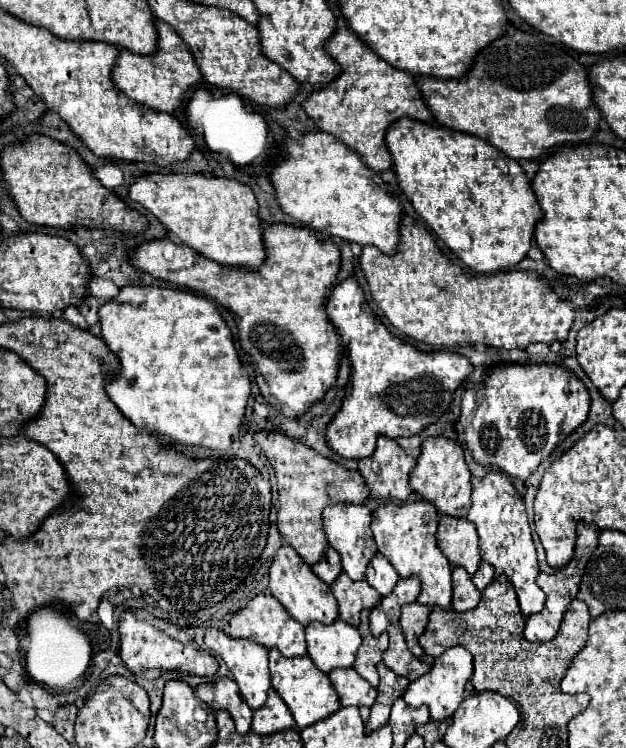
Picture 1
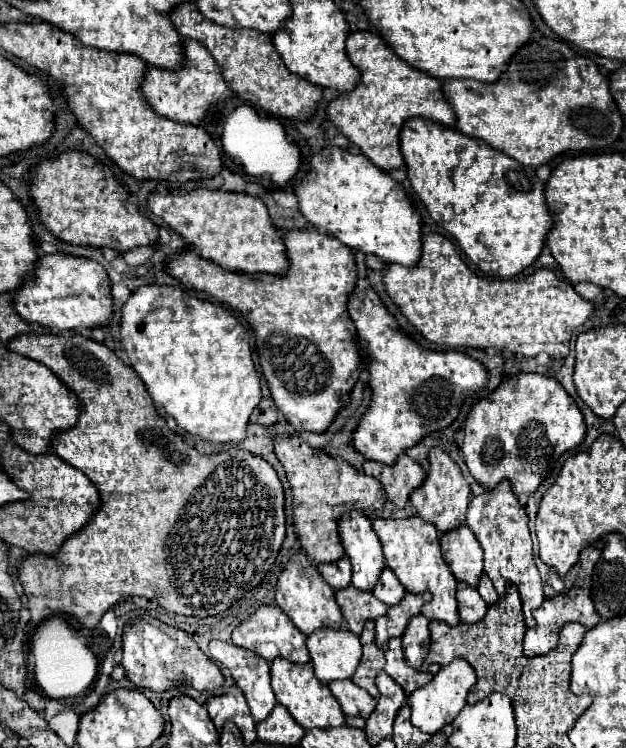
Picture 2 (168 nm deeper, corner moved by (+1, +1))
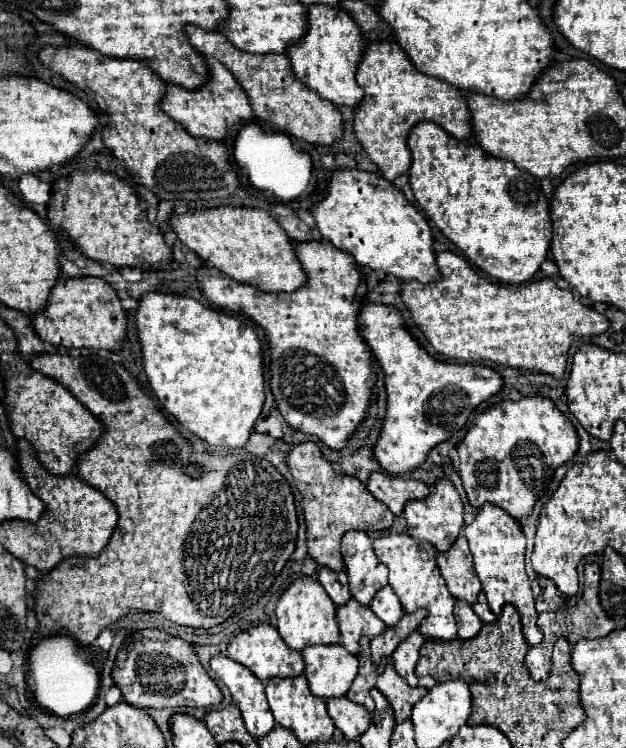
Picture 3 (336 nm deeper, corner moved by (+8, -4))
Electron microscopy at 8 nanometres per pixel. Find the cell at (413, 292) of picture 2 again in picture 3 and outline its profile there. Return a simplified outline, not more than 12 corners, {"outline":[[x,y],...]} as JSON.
{"outline":[[450,251],[400,295],[448,359],[562,377],[610,327],[548,277],[494,285]]}

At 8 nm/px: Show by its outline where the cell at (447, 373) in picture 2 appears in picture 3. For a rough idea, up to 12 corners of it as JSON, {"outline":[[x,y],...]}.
{"outline":[[392,305],[360,331],[384,369],[374,455],[418,469],[504,385],[492,367],[434,359]]}

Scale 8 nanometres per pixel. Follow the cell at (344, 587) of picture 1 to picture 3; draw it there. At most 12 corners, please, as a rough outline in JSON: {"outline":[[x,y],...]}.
{"outline":[[354,603],[336,611],[342,645],[358,655],[362,635],[376,637],[386,625]]}

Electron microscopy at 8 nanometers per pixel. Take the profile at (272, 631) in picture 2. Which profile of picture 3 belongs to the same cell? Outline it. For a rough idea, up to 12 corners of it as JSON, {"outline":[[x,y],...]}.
{"outline":[[260,623],[228,645],[228,657],[260,681],[298,677],[304,659]]}

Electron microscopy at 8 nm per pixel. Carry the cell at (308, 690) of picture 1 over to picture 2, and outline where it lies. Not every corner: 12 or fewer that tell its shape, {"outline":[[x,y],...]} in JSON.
{"outline":[[271,662],[277,702],[305,730],[341,726],[345,714],[311,662]]}

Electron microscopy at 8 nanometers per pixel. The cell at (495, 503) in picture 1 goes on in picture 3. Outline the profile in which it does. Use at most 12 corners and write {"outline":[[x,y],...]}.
{"outline":[[486,503],[464,527],[494,615],[512,603],[542,641],[520,523]]}

